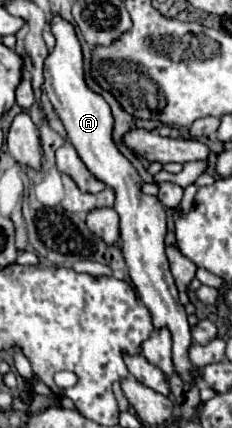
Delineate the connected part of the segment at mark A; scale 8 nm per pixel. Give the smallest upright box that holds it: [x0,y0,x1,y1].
[44,17,200,383]

